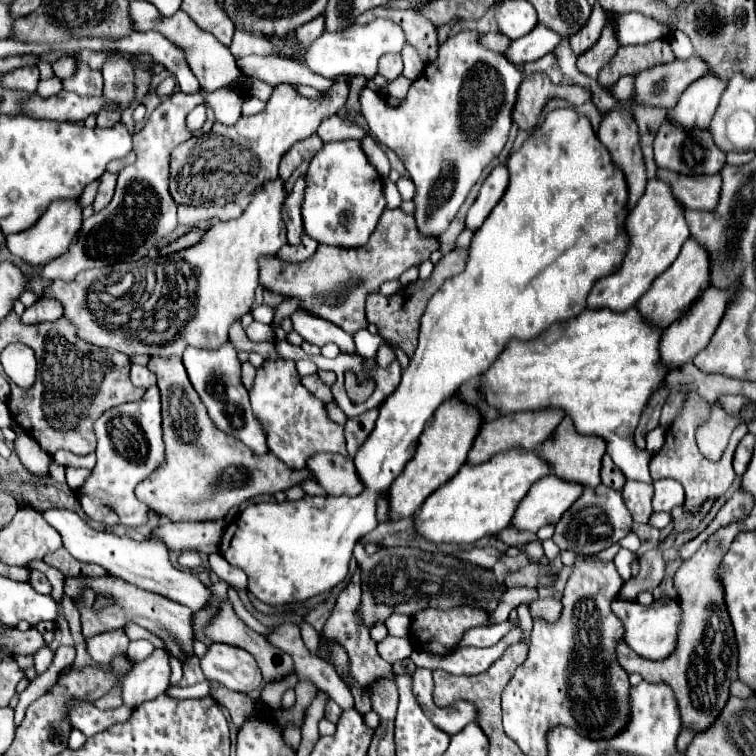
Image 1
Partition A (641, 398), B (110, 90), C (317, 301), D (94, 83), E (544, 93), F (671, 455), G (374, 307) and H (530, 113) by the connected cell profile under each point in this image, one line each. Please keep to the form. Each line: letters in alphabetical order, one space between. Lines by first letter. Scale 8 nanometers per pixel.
A
B
C
D
E H
F
G

